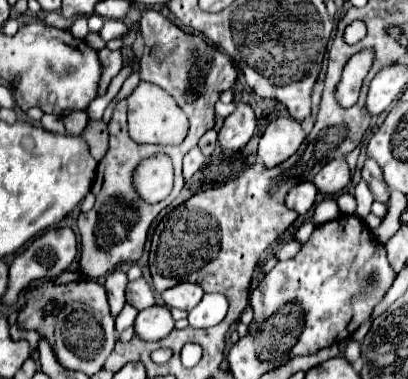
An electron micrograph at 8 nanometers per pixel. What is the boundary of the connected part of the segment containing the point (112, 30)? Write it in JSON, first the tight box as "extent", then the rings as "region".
{"extent":[100,21,128,41],"region":[[[104,21],[104,27],[100,29],[100,37],[104,41],[110,41],[110,39],[126,39],[128,37],[128,27],[124,25],[124,21]]]}

